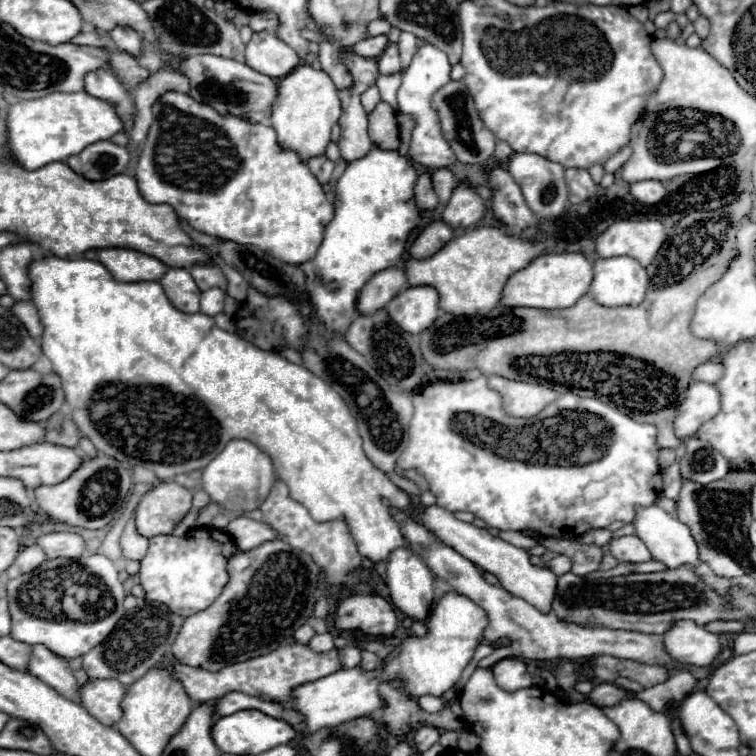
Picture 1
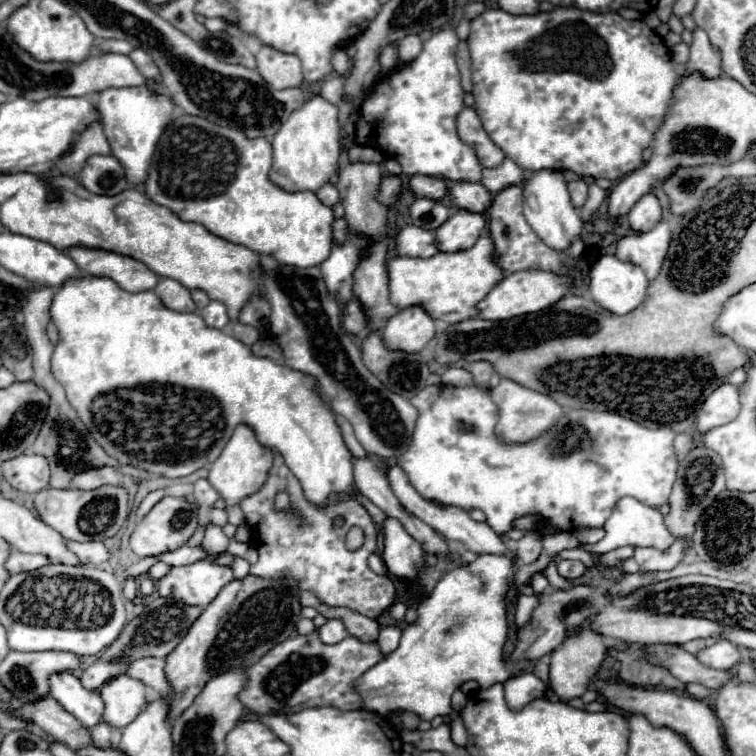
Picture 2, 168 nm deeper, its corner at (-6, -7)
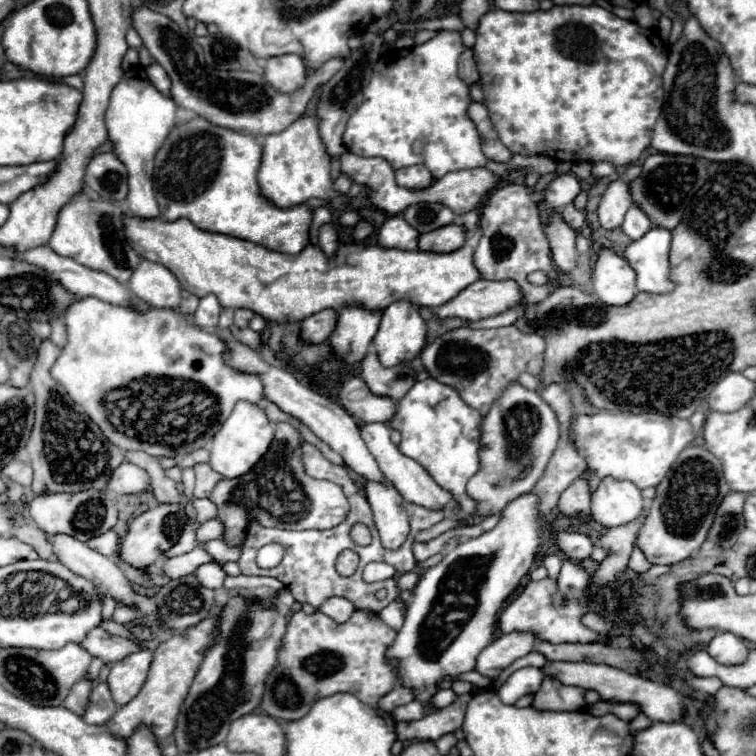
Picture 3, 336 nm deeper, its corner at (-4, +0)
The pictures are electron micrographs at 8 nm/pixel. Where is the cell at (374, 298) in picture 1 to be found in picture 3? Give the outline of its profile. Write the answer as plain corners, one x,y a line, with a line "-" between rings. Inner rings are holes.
333,308
321,310
321,312
303,320
301,336
313,344
325,342
333,334
335,324
337,324
337,310
333,310

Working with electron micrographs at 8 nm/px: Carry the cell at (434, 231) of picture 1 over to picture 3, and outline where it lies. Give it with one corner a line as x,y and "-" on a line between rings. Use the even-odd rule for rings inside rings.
401,214
387,218
377,232
377,242
383,248
417,250
417,242
419,242
417,238
419,238
419,232
413,230
413,226
409,226

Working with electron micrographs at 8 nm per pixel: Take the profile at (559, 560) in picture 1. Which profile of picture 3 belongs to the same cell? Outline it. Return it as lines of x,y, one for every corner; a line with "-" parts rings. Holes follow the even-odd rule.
557,530
555,532
555,542
557,542
557,548
571,562
583,562
585,558
591,556
591,550
593,550
593,542
589,540
589,536
587,534
579,534
579,532

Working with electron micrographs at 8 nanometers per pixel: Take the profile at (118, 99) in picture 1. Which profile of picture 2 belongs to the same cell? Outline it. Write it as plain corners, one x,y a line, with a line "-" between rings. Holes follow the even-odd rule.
147,85
125,87
125,89
105,89
97,97
97,111
101,115
105,137
111,145
111,153
123,165
127,179
135,185
143,185
147,181
147,171
151,165
151,157
163,135
163,129
171,123
175,105
165,93
155,93

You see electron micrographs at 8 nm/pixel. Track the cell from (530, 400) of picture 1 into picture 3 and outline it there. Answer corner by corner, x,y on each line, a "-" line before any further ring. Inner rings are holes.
511,382
503,394
495,400
495,404
491,406
489,414
485,416
483,420
483,436
481,436
481,470
467,482
467,494
477,502
477,510
479,510
479,516
491,516
495,512
501,512
507,502
523,496
523,494
529,494
535,486
535,482
541,478
549,458
553,456
555,448
557,448
557,442
559,442
559,420
557,420
557,414
553,412
553,408
533,390
527,390
525,386
521,386
519,382
-
531,464
531,472
523,478
523,480
515,480
515,476

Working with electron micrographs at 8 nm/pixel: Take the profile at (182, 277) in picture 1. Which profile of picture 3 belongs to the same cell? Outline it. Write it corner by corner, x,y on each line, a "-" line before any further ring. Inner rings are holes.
141,260
129,280
129,290
145,304
155,308
177,308
181,304
179,280
161,264

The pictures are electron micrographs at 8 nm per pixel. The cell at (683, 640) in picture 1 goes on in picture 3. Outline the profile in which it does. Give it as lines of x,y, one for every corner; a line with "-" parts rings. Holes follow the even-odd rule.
723,632
723,634
717,634
707,646
705,650
719,662
719,664
737,664
737,662
743,662
745,660
745,654
749,652
747,650
747,644
737,638
735,634
729,634
729,632

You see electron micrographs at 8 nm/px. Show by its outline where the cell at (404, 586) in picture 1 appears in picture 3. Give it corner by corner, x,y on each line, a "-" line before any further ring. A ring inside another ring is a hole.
367,482
365,484
367,500
371,504
375,526
381,536
381,544
387,550
397,550
409,536
409,518
407,518
407,502
393,486

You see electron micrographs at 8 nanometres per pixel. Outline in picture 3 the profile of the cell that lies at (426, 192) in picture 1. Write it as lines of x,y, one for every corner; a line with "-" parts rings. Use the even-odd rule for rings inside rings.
413,204
403,212
403,216
421,234
447,226
455,220
455,214
443,204

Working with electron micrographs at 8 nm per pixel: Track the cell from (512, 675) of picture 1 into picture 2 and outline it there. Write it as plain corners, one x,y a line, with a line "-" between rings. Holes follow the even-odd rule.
519,675
505,681
505,701
513,711
523,709
535,697
543,697
547,685
537,675

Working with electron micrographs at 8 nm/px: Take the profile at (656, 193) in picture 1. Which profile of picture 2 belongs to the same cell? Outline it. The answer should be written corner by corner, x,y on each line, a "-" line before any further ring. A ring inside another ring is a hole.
647,193
635,203
635,207
629,211
627,219
629,219
629,225
633,231
645,233
657,225
657,221
661,219
661,213
663,213
663,209
659,205
659,199
655,195

